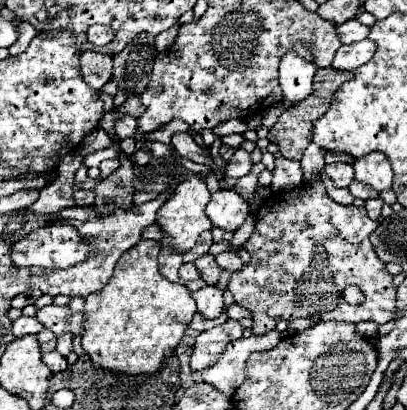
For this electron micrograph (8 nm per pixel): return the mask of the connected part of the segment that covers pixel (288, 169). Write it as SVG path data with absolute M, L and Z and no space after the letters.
M276 158L276 170L274 170L274 180L272 180L272 190L274 192L284 192L288 188L296 188L302 184L302 168L298 160L286 160L286 158Z

